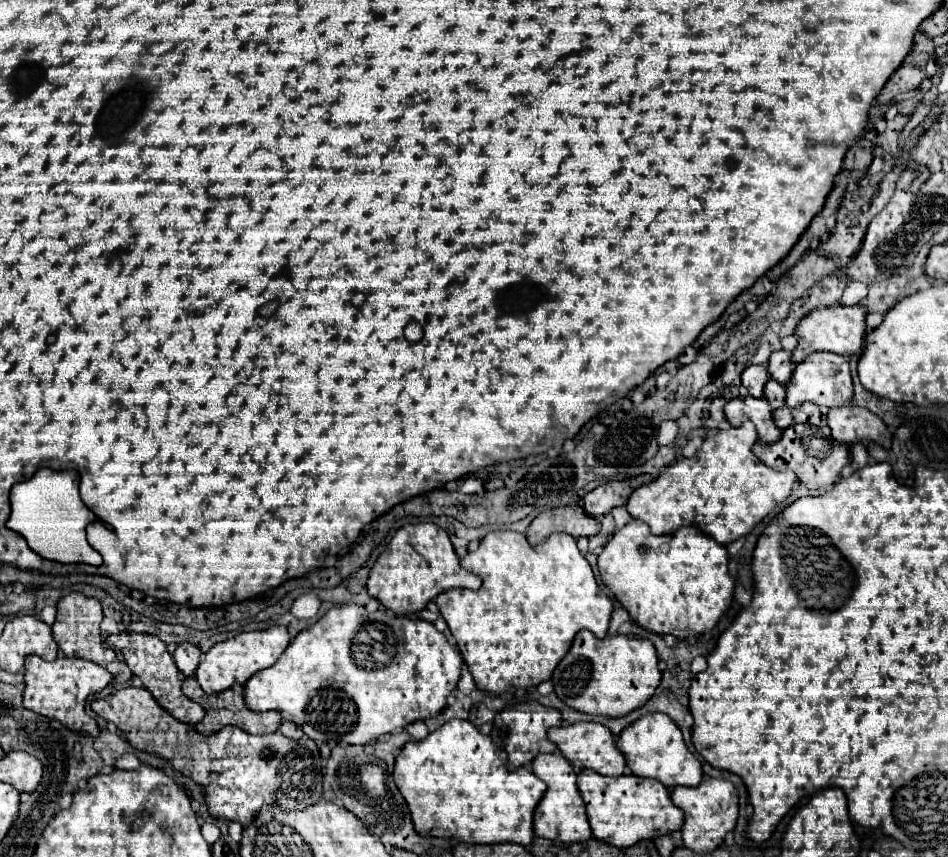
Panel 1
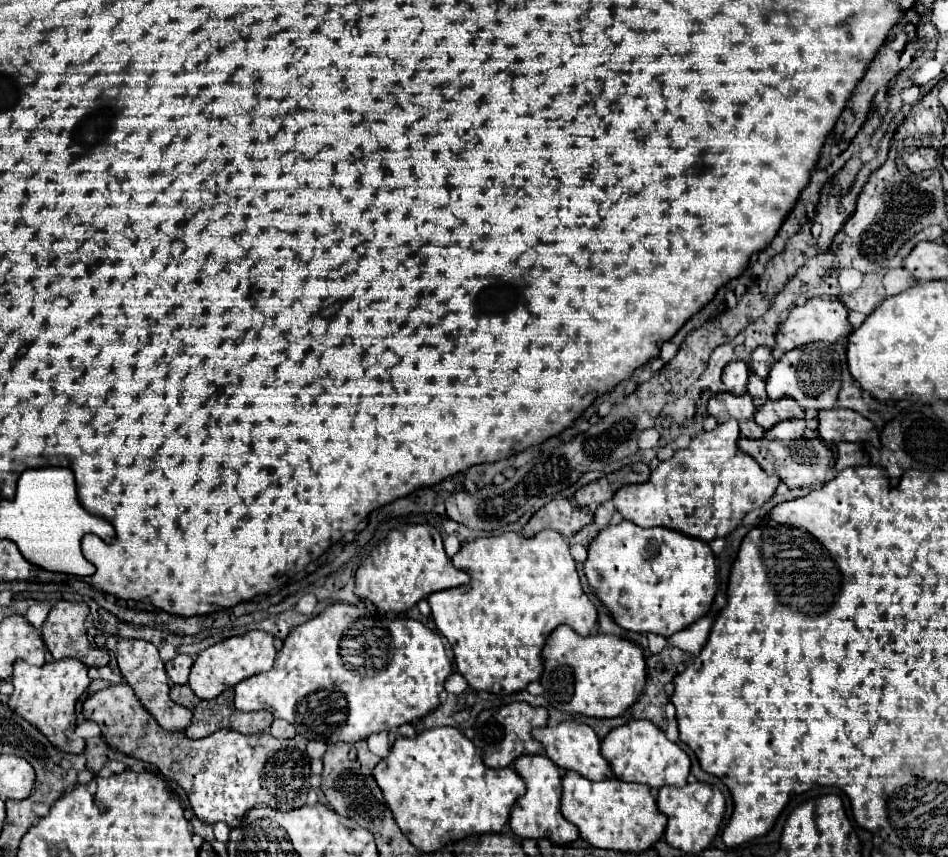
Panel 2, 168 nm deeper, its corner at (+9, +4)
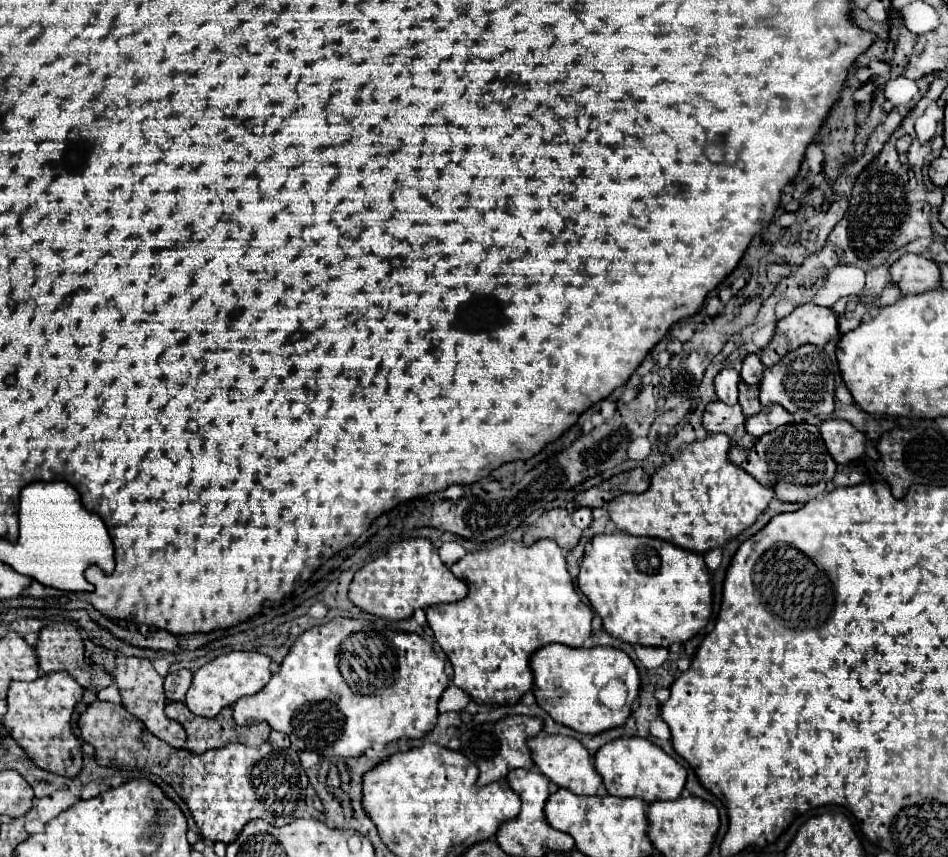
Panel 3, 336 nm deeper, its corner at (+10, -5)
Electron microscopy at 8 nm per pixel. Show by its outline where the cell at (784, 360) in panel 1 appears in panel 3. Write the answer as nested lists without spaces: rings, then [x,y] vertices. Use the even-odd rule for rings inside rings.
[[[749,354],[749,356],[745,356],[743,368],[741,368],[741,378],[743,378],[743,382],[747,382],[747,384],[759,384],[763,372],[765,372],[765,366],[763,366],[759,354]]]

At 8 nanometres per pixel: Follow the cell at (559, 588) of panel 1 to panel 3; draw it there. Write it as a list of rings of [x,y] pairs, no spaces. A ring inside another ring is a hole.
[[[539,540],[531,546],[505,542],[497,548],[471,552],[457,560],[451,572],[467,582],[469,594],[455,604],[429,606],[425,614],[437,644],[453,666],[453,684],[465,690],[477,704],[517,704],[533,688],[529,658],[535,650],[551,642],[579,648],[591,636],[593,610],[581,602],[567,572],[565,554],[551,540]]]

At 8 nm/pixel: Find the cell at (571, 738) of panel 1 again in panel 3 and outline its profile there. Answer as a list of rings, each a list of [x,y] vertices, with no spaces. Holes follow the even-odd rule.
[[[539,734],[529,738],[529,748],[533,752],[533,762],[535,766],[557,786],[567,788],[575,794],[585,794],[585,796],[593,796],[601,784],[601,776],[597,774],[597,770],[593,768],[591,762],[591,754],[587,752],[587,748],[571,736],[551,736],[551,734]]]

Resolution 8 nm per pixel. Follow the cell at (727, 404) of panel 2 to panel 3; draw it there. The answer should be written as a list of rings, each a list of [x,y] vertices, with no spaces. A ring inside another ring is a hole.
[[[711,402],[703,414],[703,426],[707,432],[723,432],[727,434],[733,444],[741,448],[755,446],[755,438],[745,430],[745,414],[739,404],[727,406],[725,402]]]

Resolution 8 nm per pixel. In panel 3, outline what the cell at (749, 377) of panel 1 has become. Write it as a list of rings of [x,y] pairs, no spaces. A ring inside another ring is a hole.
[[[725,368],[715,376],[715,392],[717,398],[727,404],[737,404],[737,386],[741,382],[741,376],[733,368]]]

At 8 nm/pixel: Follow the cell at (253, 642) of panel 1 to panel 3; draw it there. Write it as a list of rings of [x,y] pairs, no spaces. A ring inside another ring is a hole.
[[[227,652],[227,654],[221,654],[221,656],[213,658],[211,662],[207,662],[205,666],[201,666],[193,674],[193,684],[187,690],[185,704],[189,706],[191,712],[205,716],[205,718],[211,718],[211,716],[219,714],[221,708],[235,704],[239,698],[259,692],[271,678],[269,666],[271,666],[271,658],[267,654],[259,654],[259,652]]]

